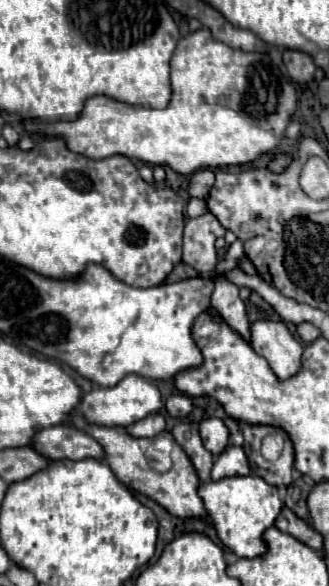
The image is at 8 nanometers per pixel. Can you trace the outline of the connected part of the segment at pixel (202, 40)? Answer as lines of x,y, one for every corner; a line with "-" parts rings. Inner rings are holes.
201,27
195,33
179,39
171,59
171,89
171,103
163,111
137,105
133,107
109,97
93,97
85,103
85,109
73,123
41,125
39,121
27,121
25,127
27,131
41,131
55,137
59,135
65,139
71,151
81,153
89,159
105,159
121,153
129,159
141,159
151,165
169,165
181,175
191,175
201,169
247,165
257,161
261,155
273,153
281,145
289,119
297,109
297,91
293,81
281,75
279,67
267,53
231,49
229,45
215,41
207,27
-
249,67
255,67
259,71
257,79
247,77

